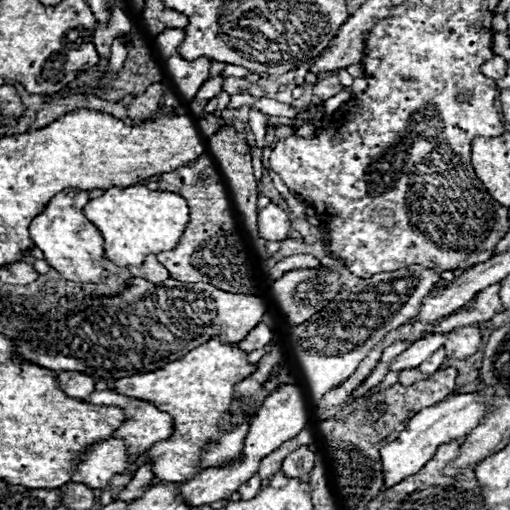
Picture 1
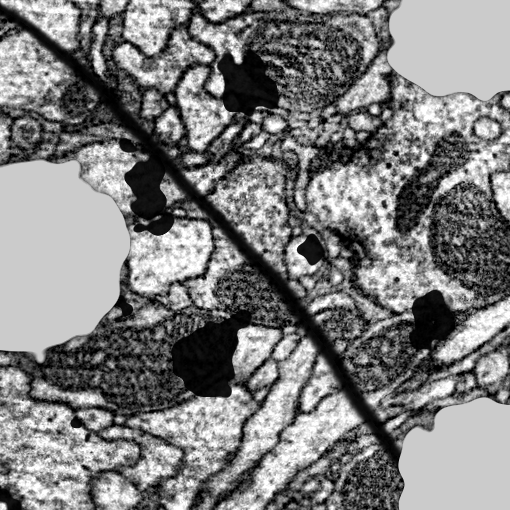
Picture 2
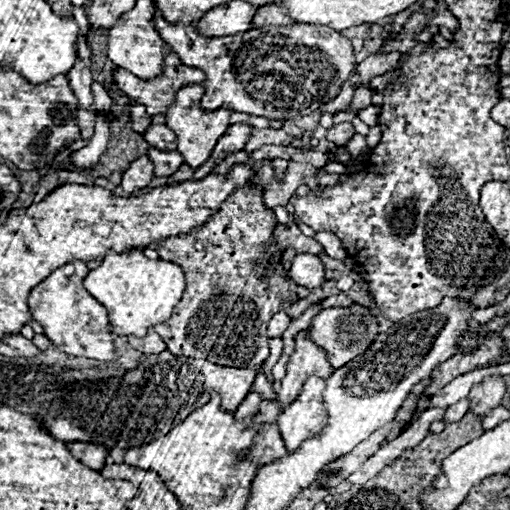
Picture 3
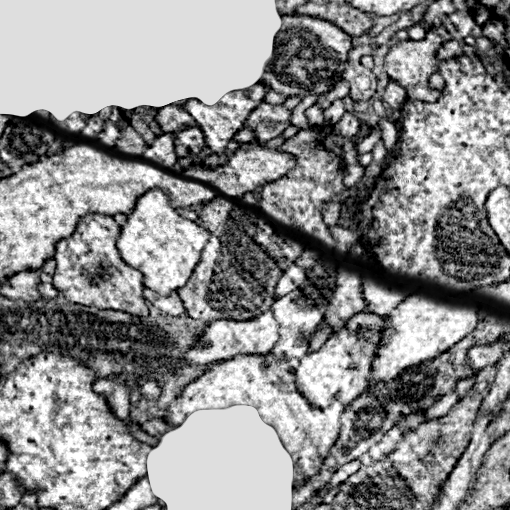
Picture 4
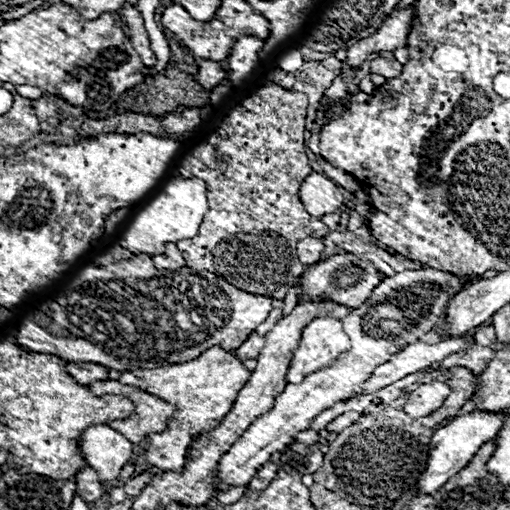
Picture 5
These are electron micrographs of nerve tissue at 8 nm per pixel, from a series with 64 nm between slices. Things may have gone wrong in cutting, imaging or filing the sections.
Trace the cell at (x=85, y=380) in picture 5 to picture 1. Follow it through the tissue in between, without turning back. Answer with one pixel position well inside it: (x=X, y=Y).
(x=80, y=388)

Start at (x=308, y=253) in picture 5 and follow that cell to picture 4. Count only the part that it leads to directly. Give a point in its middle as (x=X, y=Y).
(x=294, y=276)

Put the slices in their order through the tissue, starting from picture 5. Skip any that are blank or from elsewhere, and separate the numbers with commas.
5, 2, 1, 3, 4

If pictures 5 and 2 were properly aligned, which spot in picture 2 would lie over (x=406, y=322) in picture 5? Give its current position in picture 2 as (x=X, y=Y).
(x=382, y=372)

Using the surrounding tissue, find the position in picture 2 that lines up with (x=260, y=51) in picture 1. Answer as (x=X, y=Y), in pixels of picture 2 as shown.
(x=290, y=86)

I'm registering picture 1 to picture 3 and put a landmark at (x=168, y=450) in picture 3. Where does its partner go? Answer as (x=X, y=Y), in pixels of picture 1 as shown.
(x=172, y=377)

